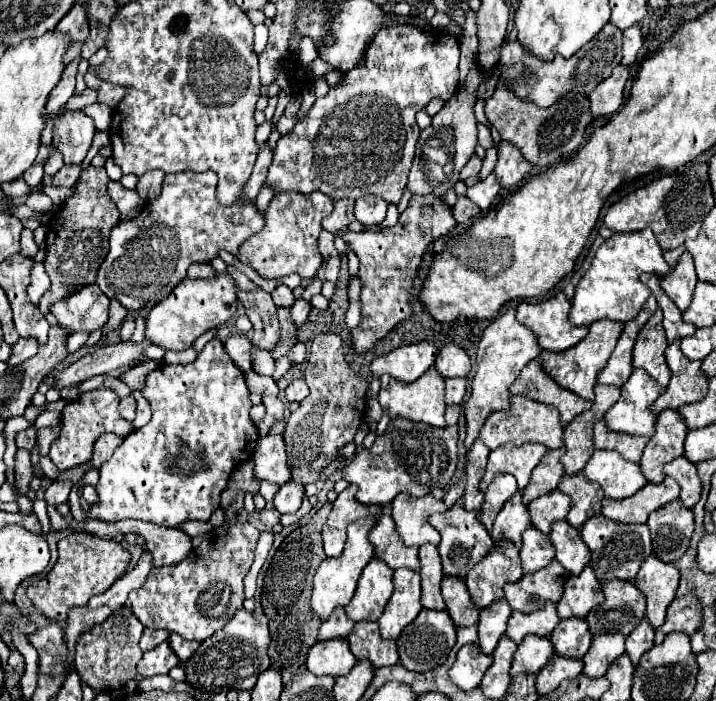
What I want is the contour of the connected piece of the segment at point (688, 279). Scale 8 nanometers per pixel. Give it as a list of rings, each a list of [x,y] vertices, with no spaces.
[[[684,252],[680,256],[676,268],[668,276],[660,278],[660,286],[664,288],[668,298],[680,310],[686,310],[690,306],[696,282],[698,282],[698,278],[696,278],[696,272],[694,272],[694,262],[692,262],[692,256],[688,252]]]

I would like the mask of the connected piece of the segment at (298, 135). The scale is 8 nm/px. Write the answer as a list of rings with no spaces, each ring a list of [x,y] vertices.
[[[412,24],[380,30],[366,50],[366,62],[360,68],[350,70],[346,74],[346,80],[336,88],[330,88],[330,92],[324,98],[318,98],[314,106],[308,110],[306,118],[298,120],[292,132],[278,140],[274,162],[268,170],[266,182],[272,184],[276,192],[292,190],[310,194],[314,190],[320,190],[332,200],[350,196],[362,198],[374,194],[388,200],[390,204],[398,204],[412,166],[414,146],[420,136],[420,128],[414,116],[418,110],[426,108],[426,104],[432,98],[448,100],[456,92],[458,56],[458,38],[448,36],[444,32],[426,32]]]

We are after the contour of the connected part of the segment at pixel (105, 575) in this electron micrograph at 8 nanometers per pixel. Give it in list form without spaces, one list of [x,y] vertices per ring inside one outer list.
[[[72,530],[66,538],[58,542],[58,560],[54,568],[46,574],[42,582],[32,582],[26,588],[26,596],[48,618],[66,620],[72,608],[86,606],[92,596],[108,590],[126,572],[128,562],[130,554],[122,548],[122,544],[114,540],[104,540],[90,532]]]

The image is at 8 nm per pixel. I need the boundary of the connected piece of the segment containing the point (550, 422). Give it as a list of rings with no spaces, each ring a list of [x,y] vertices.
[[[514,396],[510,410],[500,410],[500,412],[488,416],[486,424],[480,430],[480,440],[490,450],[496,450],[498,446],[502,446],[506,442],[514,442],[514,444],[538,442],[538,444],[544,444],[546,448],[562,448],[564,446],[564,442],[562,442],[562,430],[564,428],[560,424],[560,416],[558,416],[556,408],[532,402],[528,398]]]

